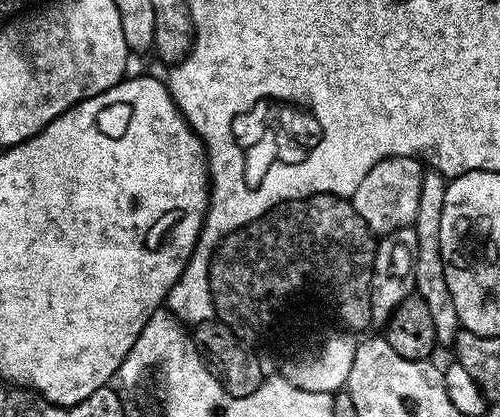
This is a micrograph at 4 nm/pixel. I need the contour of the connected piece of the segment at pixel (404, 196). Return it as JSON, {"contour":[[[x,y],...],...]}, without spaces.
{"contour":[[[394,156],[373,166],[361,186],[350,196],[351,205],[361,214],[365,226],[379,238],[398,228],[412,227],[417,218],[417,206],[421,203],[421,186],[423,185],[424,165],[413,156]]]}

